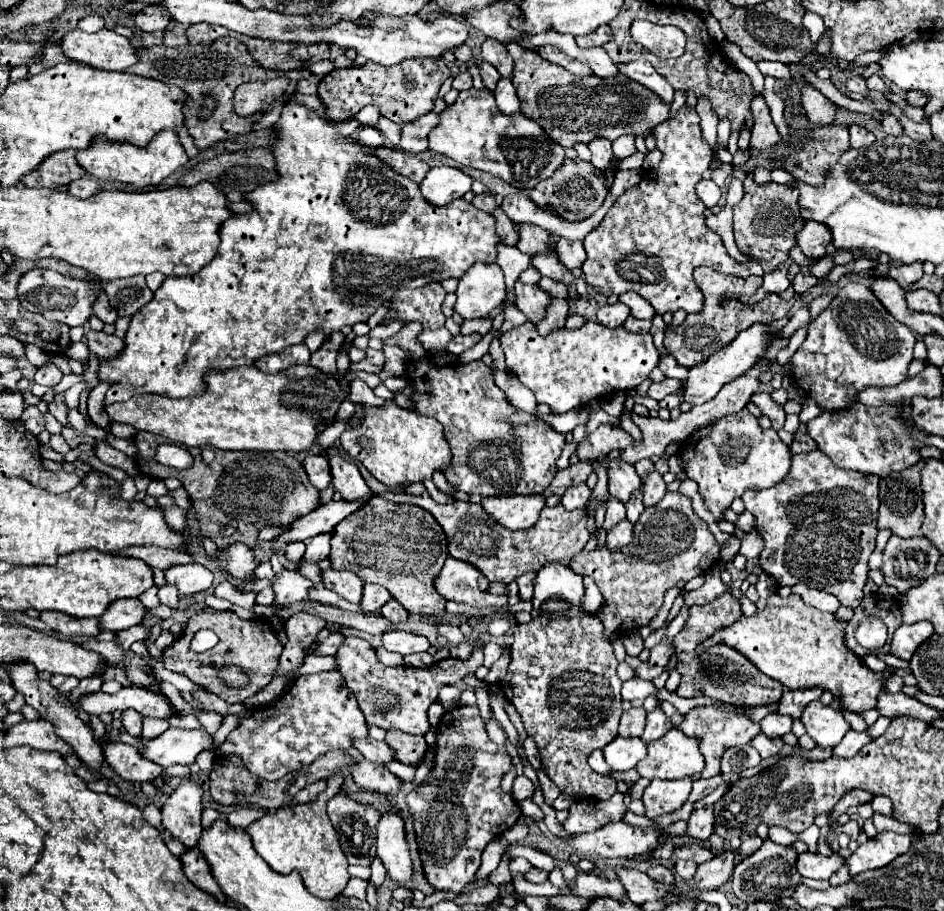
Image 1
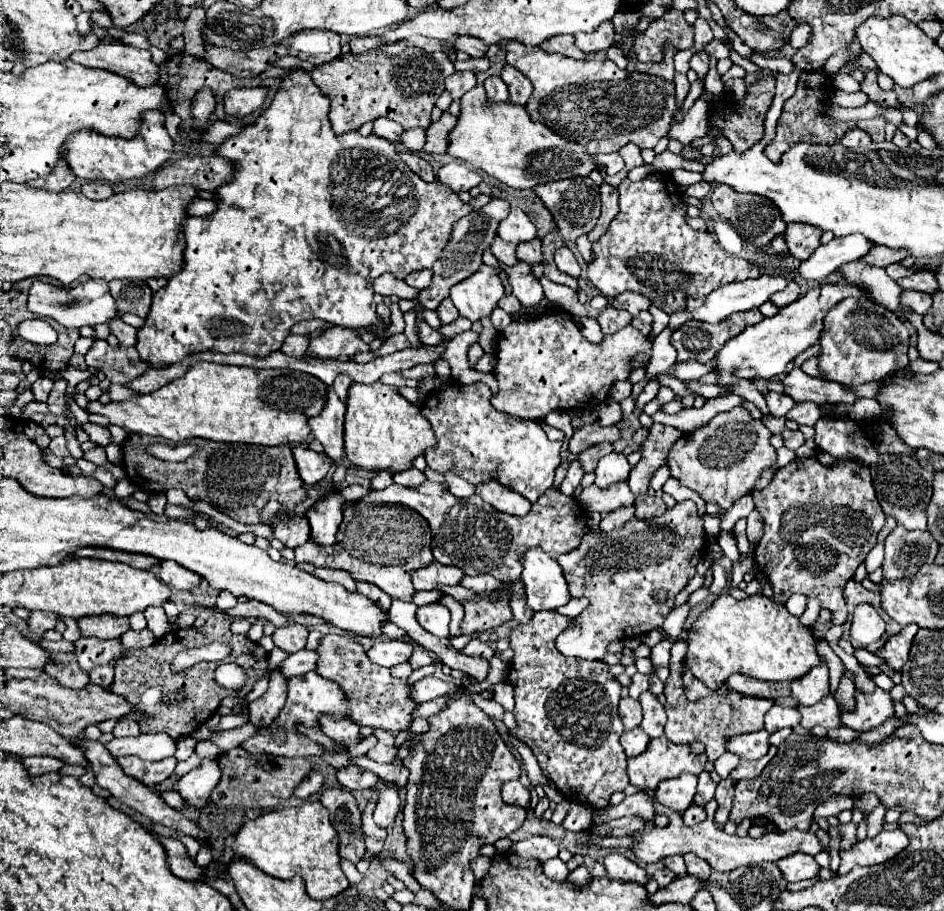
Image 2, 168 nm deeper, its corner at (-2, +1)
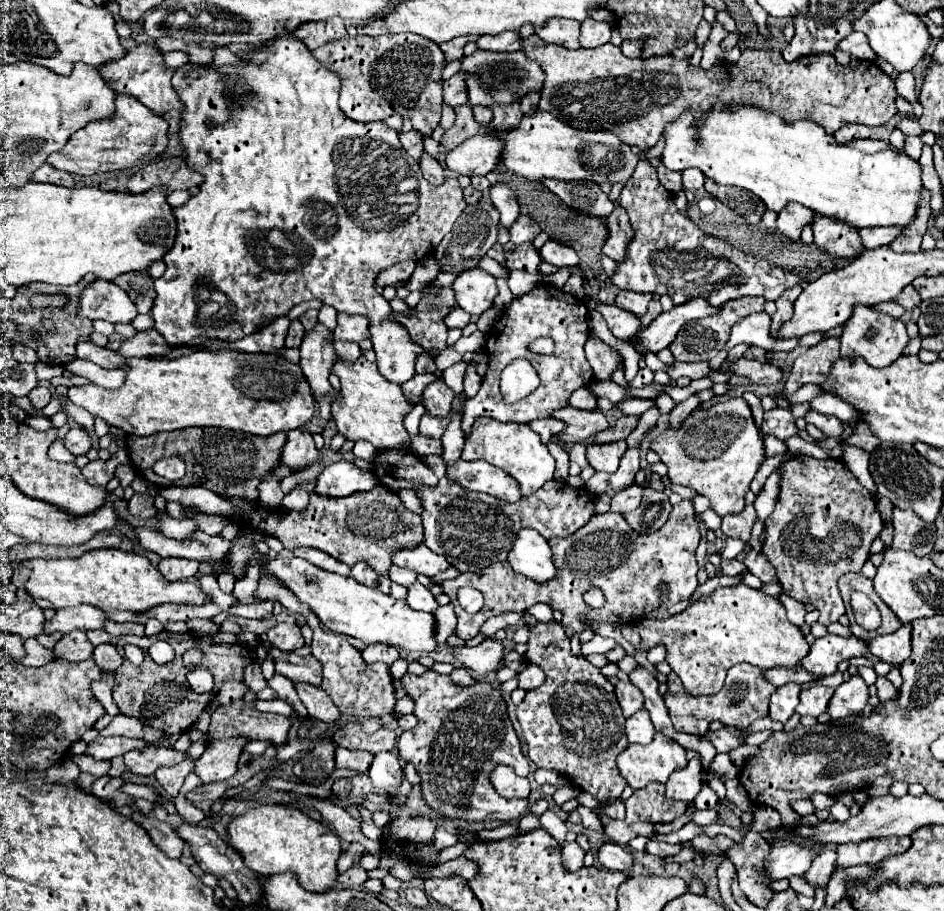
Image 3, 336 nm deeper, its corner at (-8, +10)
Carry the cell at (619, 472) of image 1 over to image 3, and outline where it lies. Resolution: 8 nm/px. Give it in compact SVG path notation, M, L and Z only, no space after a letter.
M625 440L623 442L611 442L611 444L589 444L587 446L587 460L595 470L615 472L625 450L627 450Z

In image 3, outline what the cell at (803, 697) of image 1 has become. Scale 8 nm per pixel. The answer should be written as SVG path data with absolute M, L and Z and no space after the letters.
M827 634L823 638L817 638L811 644L809 654L801 660L801 666L811 672L817 678L823 678L827 674L835 674L837 664L841 660L849 660L851 656L867 656L869 654L869 646L865 640L861 638L843 638L843 636L835 636L835 634Z

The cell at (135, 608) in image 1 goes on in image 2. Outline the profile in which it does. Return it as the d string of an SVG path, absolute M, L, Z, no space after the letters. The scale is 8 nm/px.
M115 615L81 617L77 625L83 637L101 637L101 639L121 637L129 629L127 617L115 617Z

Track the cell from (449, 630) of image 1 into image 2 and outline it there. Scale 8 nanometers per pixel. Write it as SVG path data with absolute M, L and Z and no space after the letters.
M441 603L423 605L417 609L415 617L419 619L419 625L425 627L435 637L449 637L449 609Z

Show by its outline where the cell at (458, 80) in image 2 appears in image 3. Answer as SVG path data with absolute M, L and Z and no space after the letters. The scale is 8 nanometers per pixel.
M459 70L457 74L453 74L451 78L447 78L443 82L443 100L447 104L451 104L453 108L467 104L467 84L465 84L465 80L467 80L467 72Z

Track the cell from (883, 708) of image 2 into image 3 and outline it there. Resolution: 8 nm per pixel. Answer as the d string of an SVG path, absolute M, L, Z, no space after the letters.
M859 674L849 676L833 694L833 702L829 702L829 716L833 720L857 716L869 702L869 686L863 682Z

